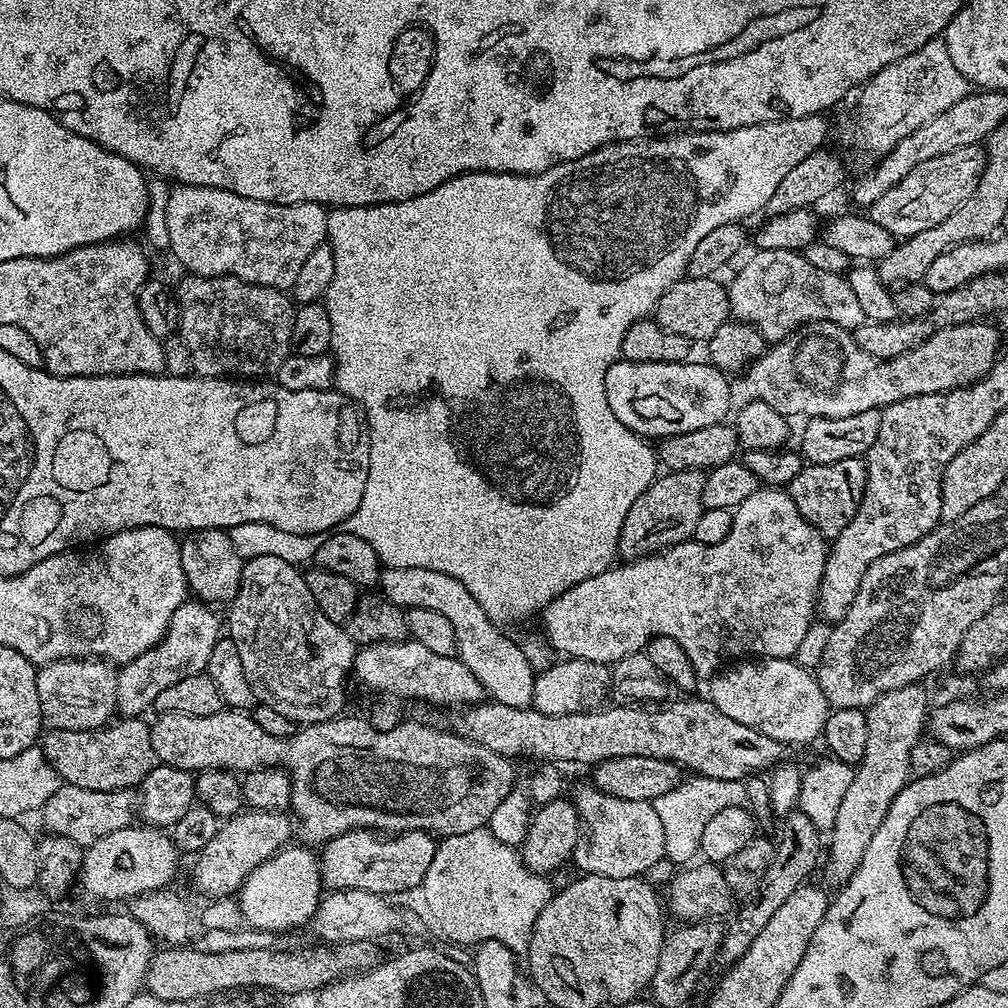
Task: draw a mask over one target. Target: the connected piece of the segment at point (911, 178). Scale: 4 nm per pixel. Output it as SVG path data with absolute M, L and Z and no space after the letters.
M973 146L930 158L930 162L922 162L922 166L910 170L910 174L902 178L902 182L886 190L886 194L882 194L882 198L872 204L872 220L878 222L878 226L890 230L893 238L922 234L922 230L938 226L938 222L945 220L962 201L970 198L974 186L978 186L985 159L985 153Z

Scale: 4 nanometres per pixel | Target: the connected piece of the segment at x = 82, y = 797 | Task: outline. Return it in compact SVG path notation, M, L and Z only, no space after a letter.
M61 783L60 789L44 803L42 817L49 833L62 838L70 838L70 842L78 842L87 846L98 842L98 838L106 838L106 834L114 834L114 830L129 827L134 820L134 809L138 804L135 791L123 788L107 792L106 790L82 790L82 786Z

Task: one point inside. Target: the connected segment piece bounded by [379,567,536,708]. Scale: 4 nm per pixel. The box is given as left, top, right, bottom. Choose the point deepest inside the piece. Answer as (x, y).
(502, 668)

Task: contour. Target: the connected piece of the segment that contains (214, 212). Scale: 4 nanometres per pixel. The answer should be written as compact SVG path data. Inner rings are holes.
M181 184L173 187L166 202L168 248L176 260L193 276L233 276L267 288L291 290L302 271L306 258L318 245L325 243L328 234L329 209L323 204L271 204L254 198L242 198L230 190L210 186Z

